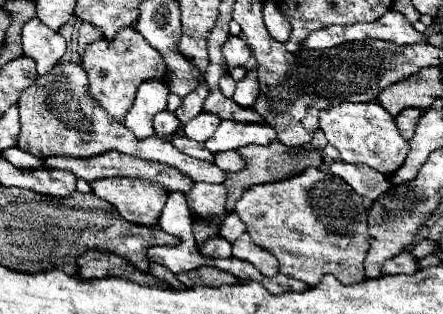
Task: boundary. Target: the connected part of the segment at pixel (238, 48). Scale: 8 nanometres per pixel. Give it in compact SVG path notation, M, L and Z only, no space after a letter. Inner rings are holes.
M229 37L225 41L225 45L221 47L221 51L223 51L223 57L227 61L229 71L235 69L235 67L243 67L251 57L251 51L241 37Z

